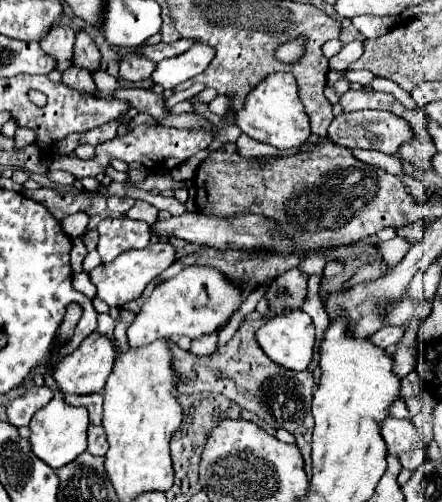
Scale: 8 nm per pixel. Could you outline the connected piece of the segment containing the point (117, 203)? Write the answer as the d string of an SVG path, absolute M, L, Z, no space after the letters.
M118 196L108 198L108 210L114 214L120 214L120 216L124 216L132 206L134 206L132 198L118 198Z

